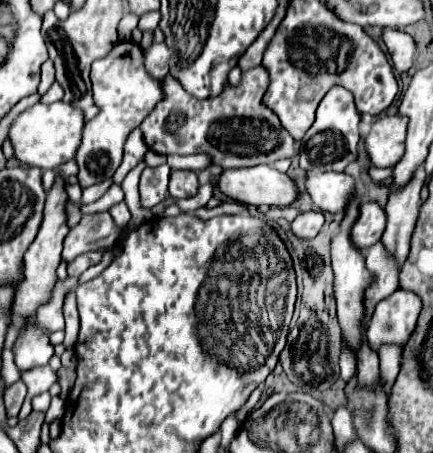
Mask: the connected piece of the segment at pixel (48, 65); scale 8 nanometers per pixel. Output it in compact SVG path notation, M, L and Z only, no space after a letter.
M45 61L41 65L41 83L39 83L39 95L45 95L47 89L51 87L51 83L55 81L55 71L53 71L53 63Z

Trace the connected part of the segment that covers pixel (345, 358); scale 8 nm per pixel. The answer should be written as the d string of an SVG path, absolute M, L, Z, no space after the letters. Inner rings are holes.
M345 343L339 358L340 376L343 381L349 381L353 375L355 375L355 353L351 351L351 347Z

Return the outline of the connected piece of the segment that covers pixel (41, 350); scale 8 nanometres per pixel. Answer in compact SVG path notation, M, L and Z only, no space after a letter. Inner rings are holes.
M35 321L29 323L25 329L21 329L19 339L13 347L15 363L17 363L19 371L33 369L33 367L39 367L39 365L47 365L51 355L53 355L53 345L41 343L41 345L33 347L33 339L49 339L49 335L45 335L43 331L39 331L35 327Z

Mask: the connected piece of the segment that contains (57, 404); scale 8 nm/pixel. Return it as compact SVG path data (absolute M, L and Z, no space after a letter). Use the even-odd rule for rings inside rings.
M53 397L53 399L51 399L51 407L49 407L49 411L45 413L45 421L51 423L53 419L63 417L63 413L65 413L65 403L63 403L63 399L61 399L61 397Z

